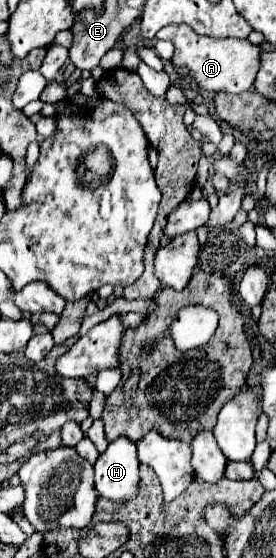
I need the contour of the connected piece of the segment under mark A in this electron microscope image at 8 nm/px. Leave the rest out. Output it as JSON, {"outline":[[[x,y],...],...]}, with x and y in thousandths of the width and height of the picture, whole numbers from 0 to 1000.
{"outline":[[[609,45],[580,56],[587,70],[616,70],[638,84],[623,102],[630,124],[681,124],[681,138],[739,163],[826,163],[826,167],[884,167],[913,156],[920,138],[935,131],[935,99],[942,84],[913,81],[899,70],[783,70],[703,59],[681,45]]]}

